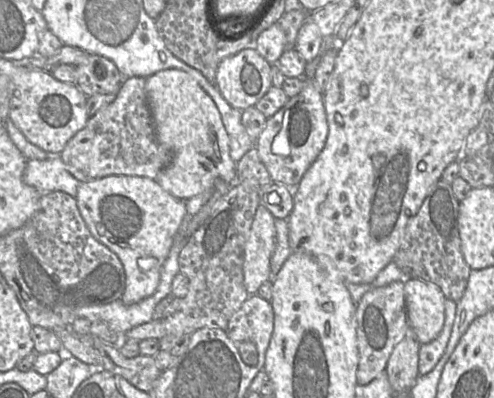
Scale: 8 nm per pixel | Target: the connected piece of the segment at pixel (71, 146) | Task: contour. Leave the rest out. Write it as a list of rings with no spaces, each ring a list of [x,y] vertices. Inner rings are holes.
[[[124,77],[115,99],[93,116],[58,155],[69,173],[85,183],[111,175],[155,179],[171,161],[171,152],[157,139],[143,77]]]

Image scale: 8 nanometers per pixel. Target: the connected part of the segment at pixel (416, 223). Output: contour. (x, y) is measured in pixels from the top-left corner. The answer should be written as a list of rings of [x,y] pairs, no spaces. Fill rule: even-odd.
[[[440,178],[430,189],[416,215],[407,223],[393,259],[406,273],[406,277],[419,278],[437,285],[446,299],[455,302],[463,296],[471,270],[461,252],[458,216],[459,201],[452,186]]]

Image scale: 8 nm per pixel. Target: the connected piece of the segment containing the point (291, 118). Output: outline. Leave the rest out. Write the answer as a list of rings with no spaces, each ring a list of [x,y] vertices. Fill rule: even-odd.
[[[304,77],[301,92],[289,98],[275,115],[266,120],[266,127],[257,138],[255,147],[274,183],[299,185],[303,175],[323,150],[328,132],[323,94],[317,89],[314,78]]]

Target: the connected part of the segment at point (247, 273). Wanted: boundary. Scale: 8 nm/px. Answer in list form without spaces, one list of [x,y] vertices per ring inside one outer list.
[[[260,203],[244,248],[244,287],[249,295],[271,279],[271,257],[276,249],[275,217]]]

